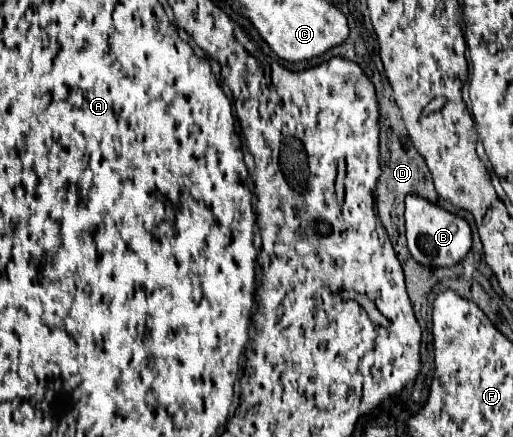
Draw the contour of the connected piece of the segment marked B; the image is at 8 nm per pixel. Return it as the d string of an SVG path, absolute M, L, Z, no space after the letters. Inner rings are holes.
M414 194L406 196L406 242L410 254L416 262L432 268L432 266L454 266L458 264L472 248L472 232L464 218L440 208L438 204L430 204L426 198L418 198Z

